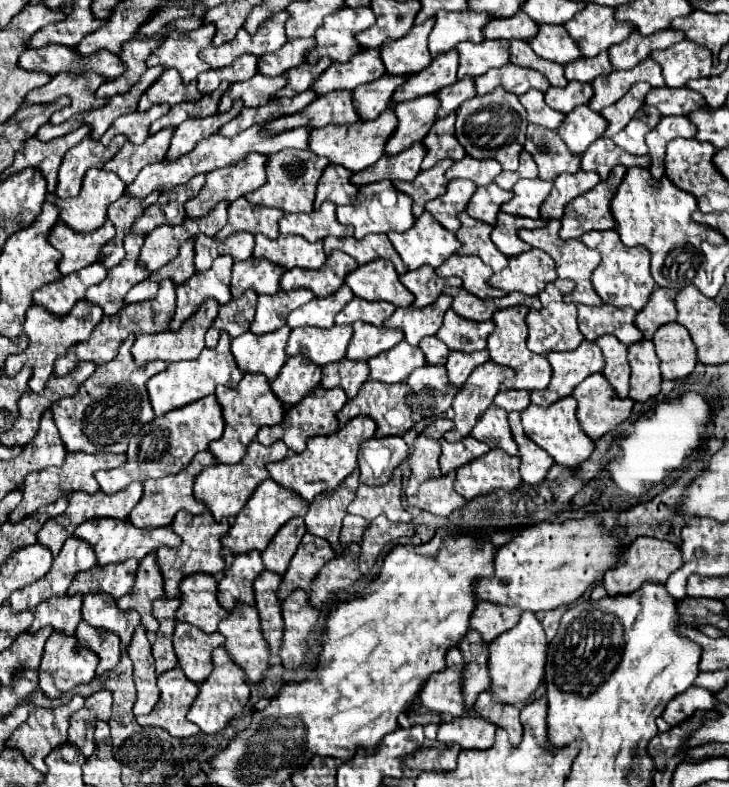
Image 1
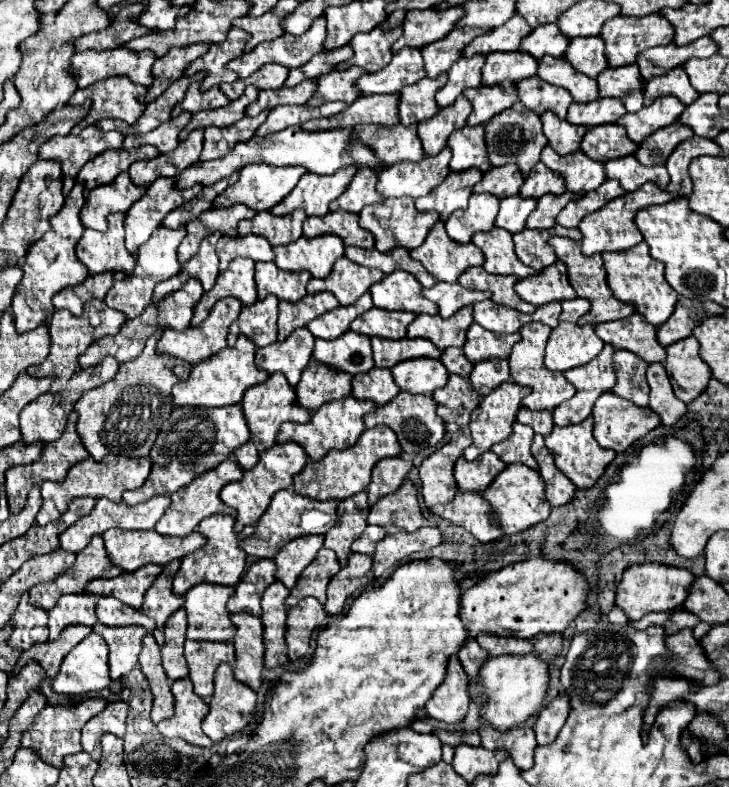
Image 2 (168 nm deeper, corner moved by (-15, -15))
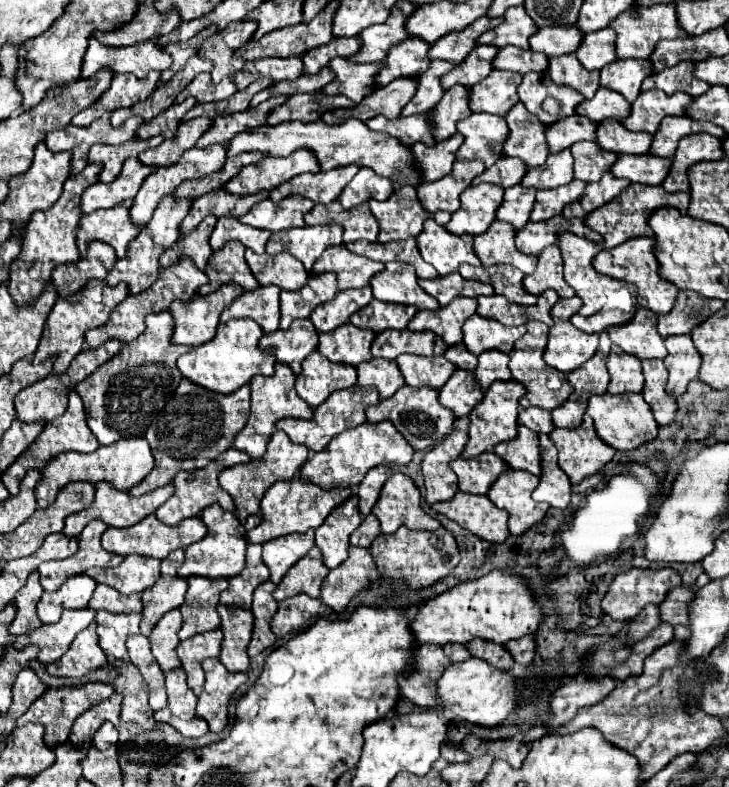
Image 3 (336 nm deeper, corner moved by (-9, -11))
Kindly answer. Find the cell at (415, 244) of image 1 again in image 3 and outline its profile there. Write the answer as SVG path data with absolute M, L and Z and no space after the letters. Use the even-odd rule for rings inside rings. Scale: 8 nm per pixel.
M432 218L426 220L424 230L418 236L418 250L422 258L432 264L440 276L458 270L460 264L482 266L472 248L472 236L454 236Z

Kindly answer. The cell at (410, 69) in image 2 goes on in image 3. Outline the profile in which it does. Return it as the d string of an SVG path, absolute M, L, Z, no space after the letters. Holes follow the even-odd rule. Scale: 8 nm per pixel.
M416 36L402 40L402 44L396 44L390 50L384 68L378 72L376 84L386 86L400 76L416 78L422 72L426 72L426 68L430 64L428 48L430 48L430 44L426 44L422 38L416 38Z

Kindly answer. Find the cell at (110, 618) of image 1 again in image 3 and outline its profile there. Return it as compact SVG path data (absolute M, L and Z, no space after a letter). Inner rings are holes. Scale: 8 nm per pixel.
M98 584L88 608L92 610L108 610L108 612L122 612L122 614L132 614L132 612L142 612L142 596L134 594L134 596L126 596L120 594L118 590L106 586L106 584Z

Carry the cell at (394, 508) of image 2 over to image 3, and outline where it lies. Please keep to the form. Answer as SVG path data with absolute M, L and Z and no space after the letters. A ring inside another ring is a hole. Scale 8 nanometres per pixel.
M392 472L386 480L372 514L380 520L384 534L394 534L400 526L410 530L436 530L440 522L428 516L420 506L420 490L412 478Z

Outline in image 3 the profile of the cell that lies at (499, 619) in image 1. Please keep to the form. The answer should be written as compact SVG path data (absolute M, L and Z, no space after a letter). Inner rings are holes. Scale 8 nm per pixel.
M474 638L474 640L470 640L470 644L466 644L466 648L470 650L470 654L474 658L480 658L480 660L488 662L496 670L512 672L512 668L514 668L514 660L512 660L510 652L500 644L490 644L486 640Z

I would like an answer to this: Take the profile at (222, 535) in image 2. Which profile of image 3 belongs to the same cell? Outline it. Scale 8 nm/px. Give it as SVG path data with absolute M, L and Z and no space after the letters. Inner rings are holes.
M212 504L208 506L202 516L204 524L208 526L208 536L202 538L200 542L196 544L190 544L186 548L186 560L184 564L180 566L178 574L182 578L188 578L188 576L208 576L208 578L230 578L230 576L236 576L242 568L244 568L244 556L246 556L246 530L244 526L240 524L240 520L236 518L234 512L226 512L220 504Z

